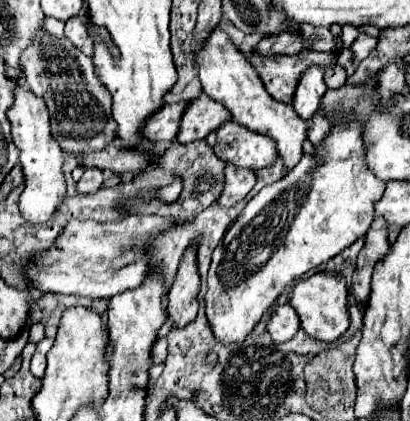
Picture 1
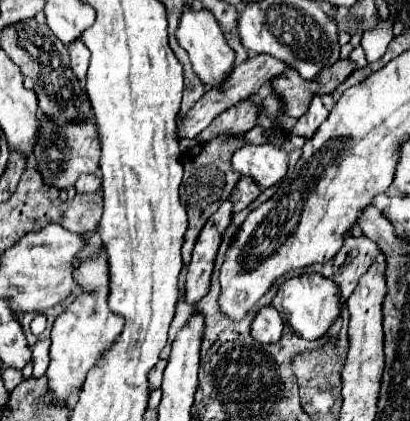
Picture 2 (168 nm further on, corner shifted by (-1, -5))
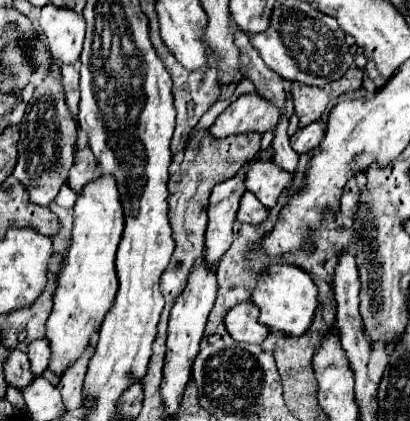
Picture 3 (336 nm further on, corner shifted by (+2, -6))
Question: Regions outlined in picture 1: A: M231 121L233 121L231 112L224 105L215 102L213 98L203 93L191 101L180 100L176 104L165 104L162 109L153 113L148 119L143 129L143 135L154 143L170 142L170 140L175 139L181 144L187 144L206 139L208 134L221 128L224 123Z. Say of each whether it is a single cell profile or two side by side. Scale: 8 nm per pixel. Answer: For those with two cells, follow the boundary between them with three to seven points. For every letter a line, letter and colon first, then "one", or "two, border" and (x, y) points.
A: two, border (189, 101), (181, 115), (175, 139)

